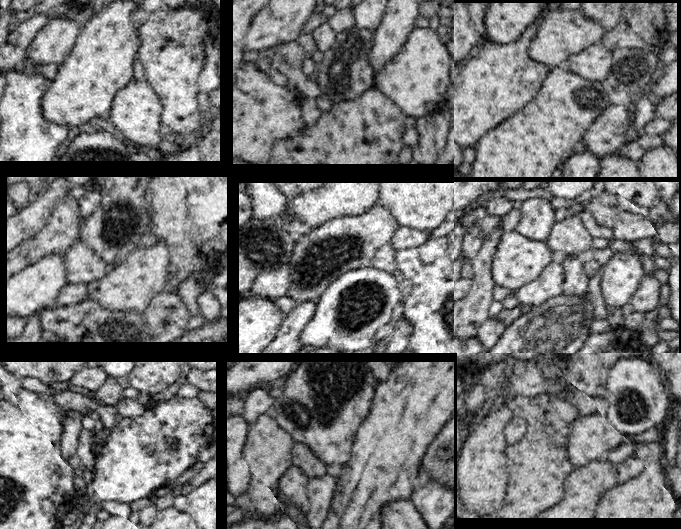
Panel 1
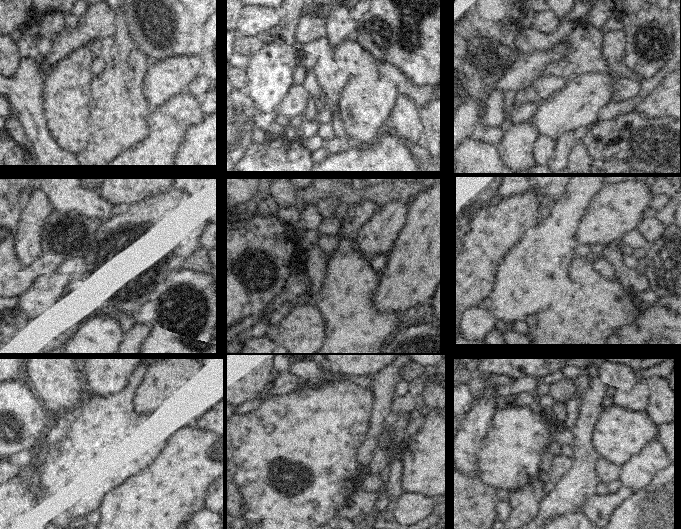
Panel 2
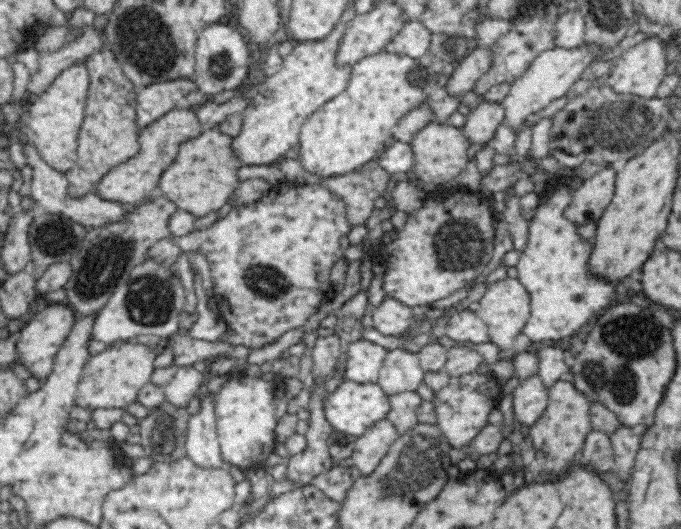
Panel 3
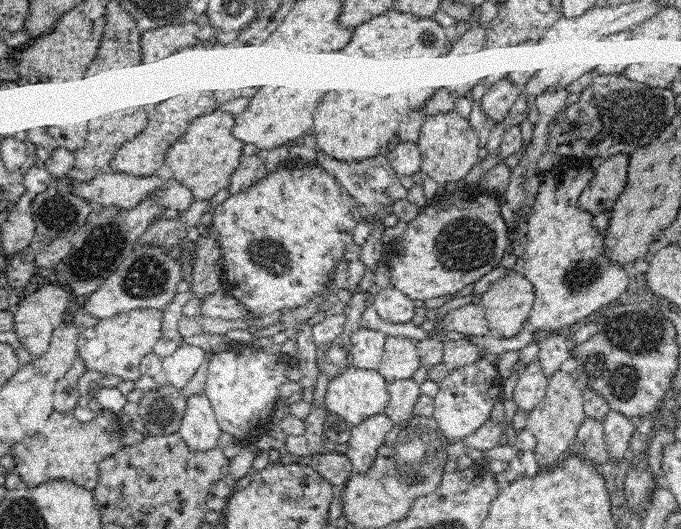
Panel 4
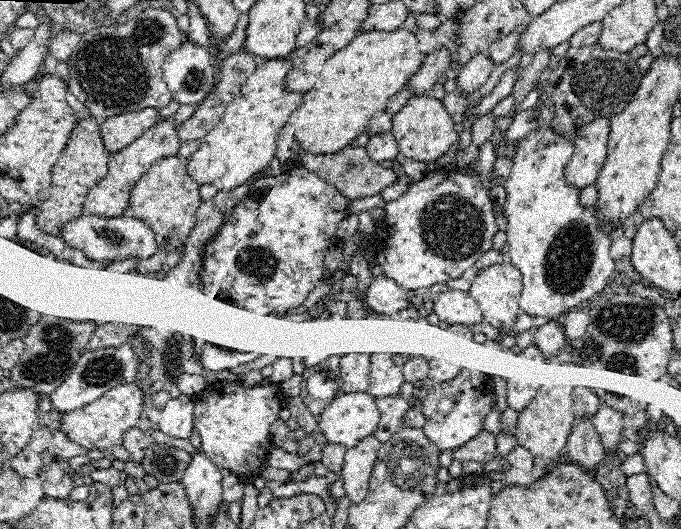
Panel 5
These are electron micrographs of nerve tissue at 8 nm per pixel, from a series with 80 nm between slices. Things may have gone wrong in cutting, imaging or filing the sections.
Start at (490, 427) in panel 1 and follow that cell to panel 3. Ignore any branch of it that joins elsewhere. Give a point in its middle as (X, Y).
(52, 126)

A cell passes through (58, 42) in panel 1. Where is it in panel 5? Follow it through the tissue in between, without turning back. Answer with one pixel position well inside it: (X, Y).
(591, 146)

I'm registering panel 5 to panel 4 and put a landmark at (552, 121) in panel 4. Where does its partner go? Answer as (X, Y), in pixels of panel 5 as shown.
(527, 99)

